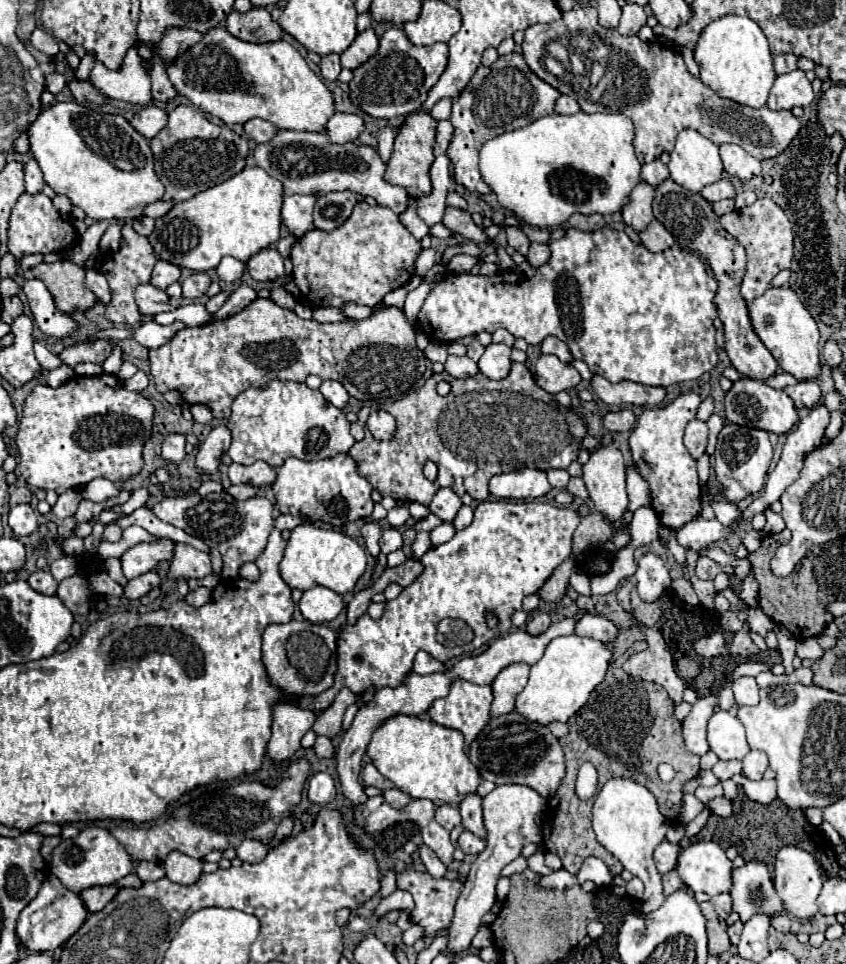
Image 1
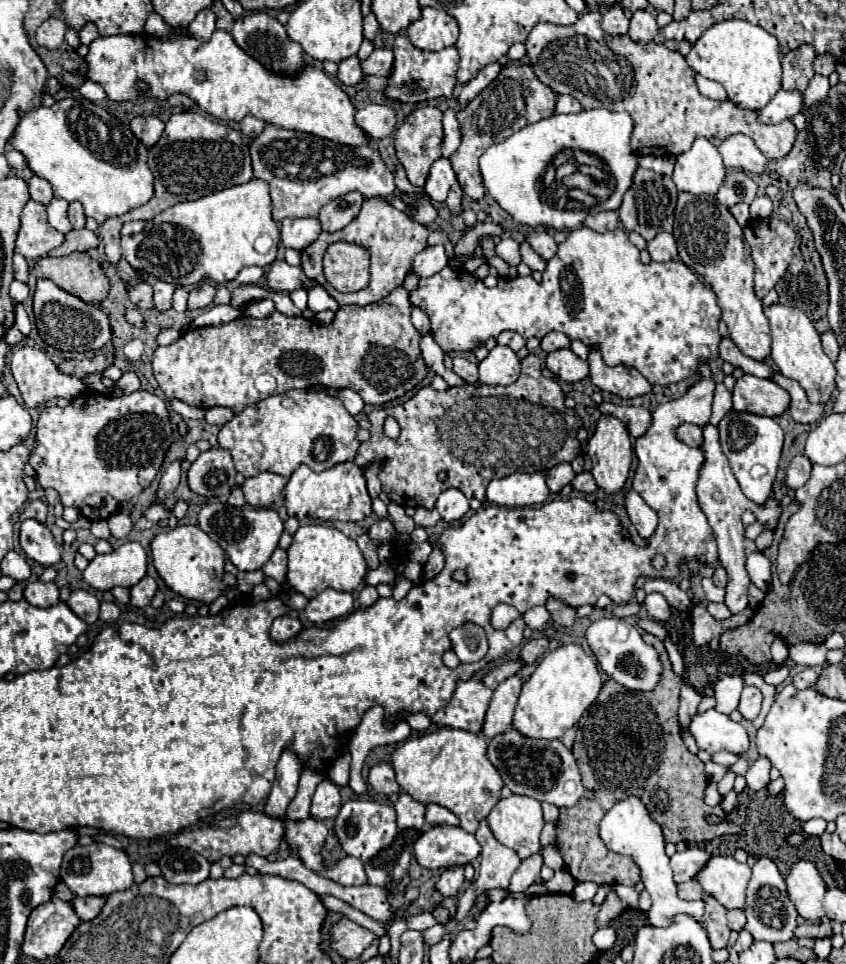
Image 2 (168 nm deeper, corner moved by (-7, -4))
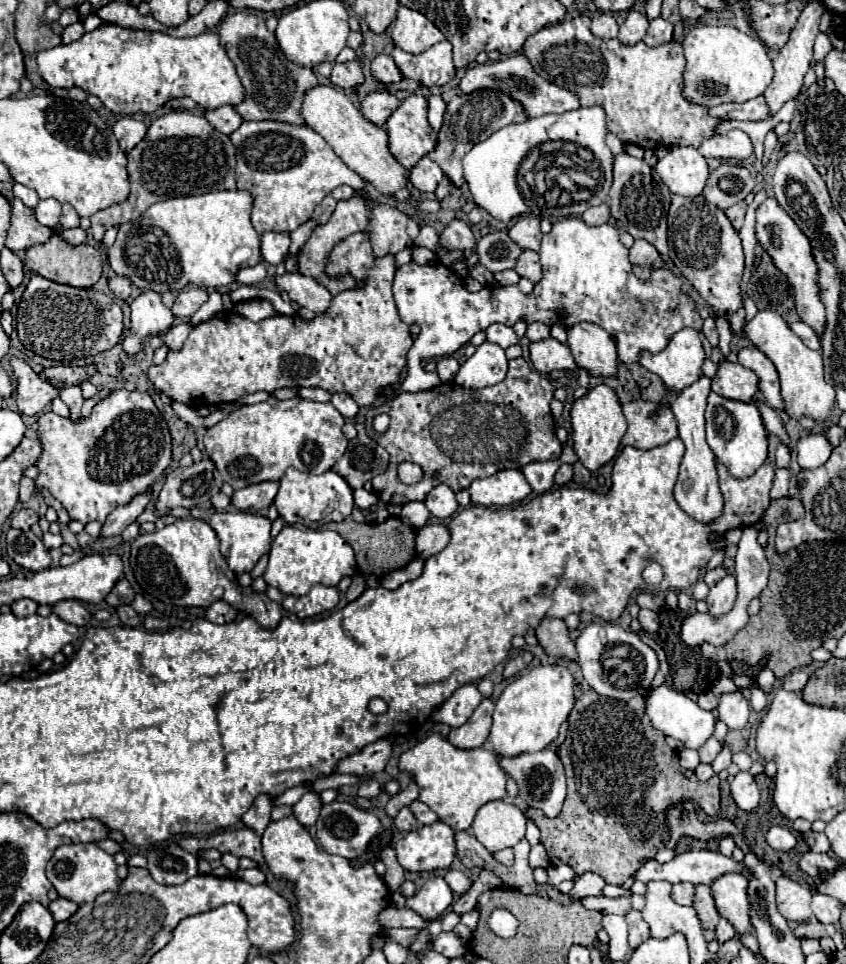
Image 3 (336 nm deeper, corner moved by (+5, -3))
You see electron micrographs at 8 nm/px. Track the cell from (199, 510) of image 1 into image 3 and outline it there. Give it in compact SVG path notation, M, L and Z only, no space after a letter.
M217 511L211 515L209 525L213 527L213 531L219 537L221 543L221 555L225 557L225 561L229 563L229 569L233 573L243 573L243 571L251 571L255 567L255 563L259 561L261 555L265 555L269 551L271 545L271 521L263 515L253 515L247 511Z

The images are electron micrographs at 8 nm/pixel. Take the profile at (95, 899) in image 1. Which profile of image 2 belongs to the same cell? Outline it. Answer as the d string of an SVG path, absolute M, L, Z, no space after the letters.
M87 896L87 898L73 898L71 906L75 910L75 914L81 920L93 920L99 912L101 906L105 904L105 898L97 898L97 896Z

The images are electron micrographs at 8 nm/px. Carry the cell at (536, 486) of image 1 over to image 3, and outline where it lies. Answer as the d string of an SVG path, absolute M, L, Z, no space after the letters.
M505 469L491 477L475 479L469 493L475 505L505 507L525 501L531 495L531 487L519 469Z

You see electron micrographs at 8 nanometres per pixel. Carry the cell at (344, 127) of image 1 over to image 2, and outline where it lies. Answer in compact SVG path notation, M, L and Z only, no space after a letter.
M369 104L363 110L357 110L355 122L373 138L385 138L393 132L397 124L397 112L385 104Z

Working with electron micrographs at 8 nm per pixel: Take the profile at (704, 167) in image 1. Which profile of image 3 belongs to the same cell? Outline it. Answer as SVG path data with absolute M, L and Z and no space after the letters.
M695 147L669 149L667 155L657 161L655 171L671 193L683 197L701 195L709 177L707 161Z

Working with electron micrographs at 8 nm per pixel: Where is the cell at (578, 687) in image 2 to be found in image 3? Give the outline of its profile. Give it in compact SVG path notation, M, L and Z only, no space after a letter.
M537 665L525 677L513 679L495 703L493 727L489 741L495 753L515 757L519 753L535 753L545 749L557 735L561 723L567 721L575 705L575 679L565 665Z

